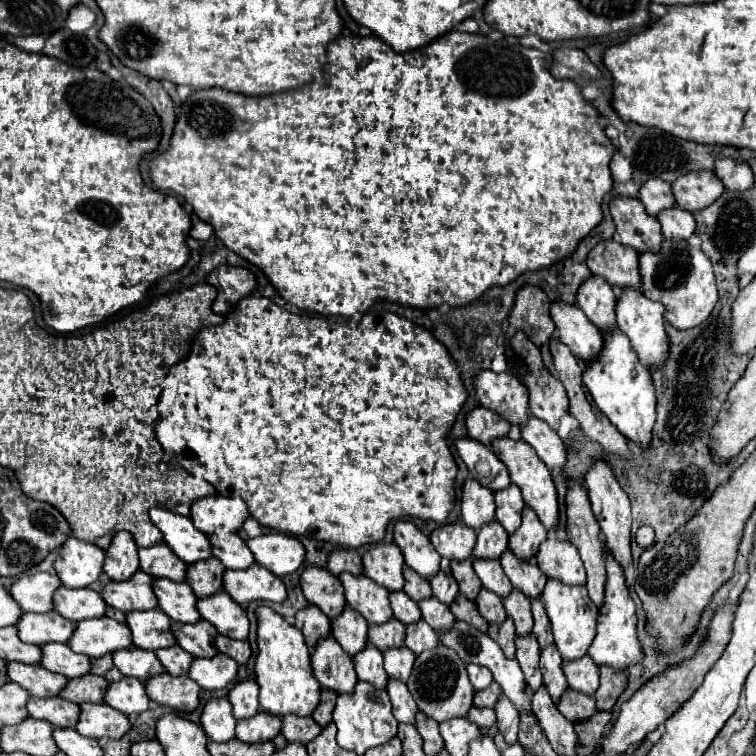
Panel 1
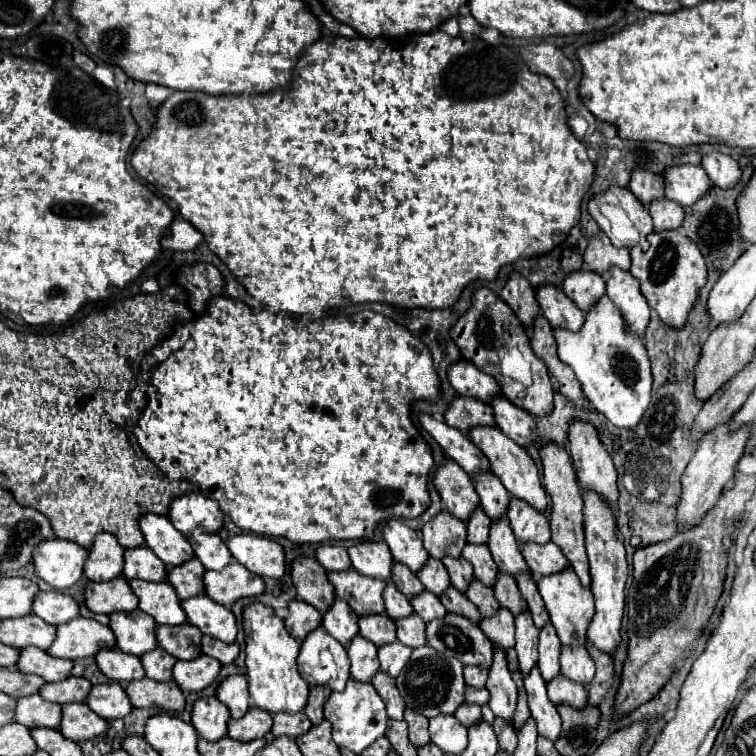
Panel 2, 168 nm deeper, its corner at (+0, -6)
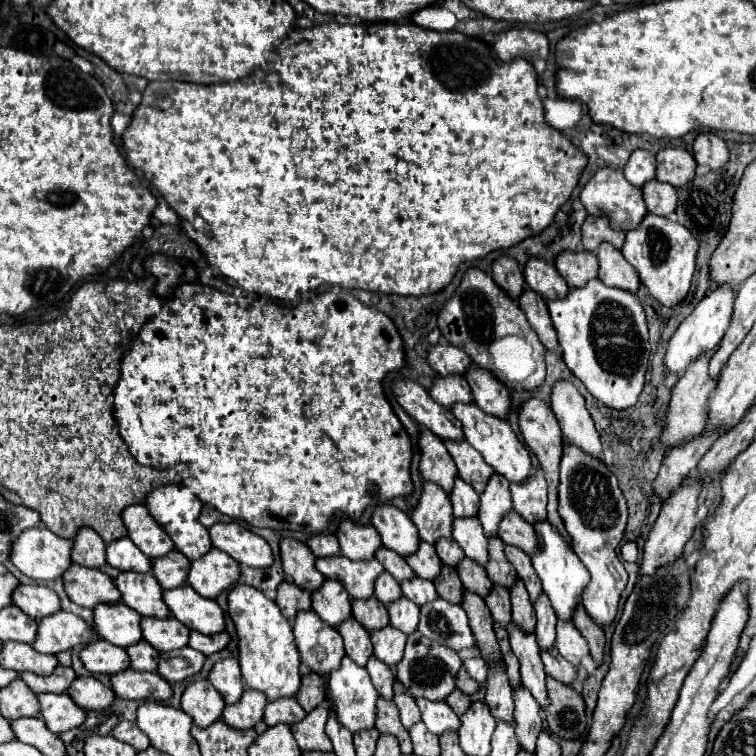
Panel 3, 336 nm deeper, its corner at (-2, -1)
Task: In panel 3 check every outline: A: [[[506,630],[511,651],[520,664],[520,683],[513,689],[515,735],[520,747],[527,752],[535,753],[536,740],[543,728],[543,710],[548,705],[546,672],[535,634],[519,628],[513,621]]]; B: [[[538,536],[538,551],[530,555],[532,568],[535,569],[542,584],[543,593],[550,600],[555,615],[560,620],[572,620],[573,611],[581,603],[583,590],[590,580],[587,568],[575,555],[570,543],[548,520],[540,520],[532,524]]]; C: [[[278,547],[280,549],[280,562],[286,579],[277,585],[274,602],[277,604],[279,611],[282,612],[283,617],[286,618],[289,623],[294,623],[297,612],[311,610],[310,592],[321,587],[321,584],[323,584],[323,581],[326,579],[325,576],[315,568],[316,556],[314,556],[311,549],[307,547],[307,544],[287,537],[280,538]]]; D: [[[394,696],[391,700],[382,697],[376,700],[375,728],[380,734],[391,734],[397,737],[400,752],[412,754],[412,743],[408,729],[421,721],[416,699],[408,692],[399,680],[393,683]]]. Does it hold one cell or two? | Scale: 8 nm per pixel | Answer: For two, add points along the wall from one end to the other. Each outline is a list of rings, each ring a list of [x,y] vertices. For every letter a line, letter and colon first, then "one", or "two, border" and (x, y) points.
A: two, border (520, 683), (530, 691), (534, 700), (543, 709)
B: one
C: two, border (286, 579), (293, 581), (309, 593)
D: two, border (392, 699), (398, 709), (400, 722), (407, 729)

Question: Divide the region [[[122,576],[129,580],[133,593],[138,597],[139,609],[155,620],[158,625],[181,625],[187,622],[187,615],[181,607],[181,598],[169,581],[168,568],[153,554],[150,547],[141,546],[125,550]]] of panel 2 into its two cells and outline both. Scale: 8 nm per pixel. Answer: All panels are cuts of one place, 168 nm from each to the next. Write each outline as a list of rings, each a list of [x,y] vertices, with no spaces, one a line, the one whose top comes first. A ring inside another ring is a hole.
[[[135,547],[125,550],[122,576],[127,580],[141,579],[162,583],[167,580],[168,568],[157,555],[153,554],[150,547]]]
[[[130,579],[129,585],[138,597],[139,609],[155,620],[158,625],[181,625],[187,615],[181,607],[181,598],[169,581],[152,583],[141,579]]]

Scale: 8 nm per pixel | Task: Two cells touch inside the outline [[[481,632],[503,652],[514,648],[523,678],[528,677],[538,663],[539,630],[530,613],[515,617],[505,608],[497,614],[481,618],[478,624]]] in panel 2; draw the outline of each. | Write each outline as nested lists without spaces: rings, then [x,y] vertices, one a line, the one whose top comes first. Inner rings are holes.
[[[499,608],[497,614],[481,618],[478,626],[481,632],[503,652],[515,648],[515,616],[505,608]]]
[[[530,613],[515,617],[515,648],[523,678],[528,677],[538,663],[539,630],[535,627]]]

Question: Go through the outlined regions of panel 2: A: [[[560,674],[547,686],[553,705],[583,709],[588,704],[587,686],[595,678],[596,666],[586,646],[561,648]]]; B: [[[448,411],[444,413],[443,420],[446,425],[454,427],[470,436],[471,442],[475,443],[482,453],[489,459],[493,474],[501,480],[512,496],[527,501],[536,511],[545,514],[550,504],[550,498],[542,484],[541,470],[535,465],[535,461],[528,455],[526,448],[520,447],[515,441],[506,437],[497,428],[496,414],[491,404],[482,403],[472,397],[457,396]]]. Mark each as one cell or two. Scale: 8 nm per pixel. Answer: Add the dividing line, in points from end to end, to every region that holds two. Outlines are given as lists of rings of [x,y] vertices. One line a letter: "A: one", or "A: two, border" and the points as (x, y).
A: two, border (560, 674), (562, 673), (570, 680), (580, 682), (586, 687)
B: two, border (496, 428), (474, 427), (468, 434)

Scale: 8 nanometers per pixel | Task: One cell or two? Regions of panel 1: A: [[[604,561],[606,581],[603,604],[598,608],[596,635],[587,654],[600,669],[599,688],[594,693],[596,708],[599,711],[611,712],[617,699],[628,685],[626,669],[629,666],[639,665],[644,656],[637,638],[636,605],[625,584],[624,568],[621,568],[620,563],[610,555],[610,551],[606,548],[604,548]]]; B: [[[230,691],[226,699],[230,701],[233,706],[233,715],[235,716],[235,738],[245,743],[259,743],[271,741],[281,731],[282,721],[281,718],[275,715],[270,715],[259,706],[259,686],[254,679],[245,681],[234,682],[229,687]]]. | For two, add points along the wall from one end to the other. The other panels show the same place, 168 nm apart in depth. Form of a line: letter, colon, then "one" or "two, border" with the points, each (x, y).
A: two, border (599, 666), (607, 664), (619, 670), (625, 670)
B: two, border (260, 710), (249, 718), (236, 720)

